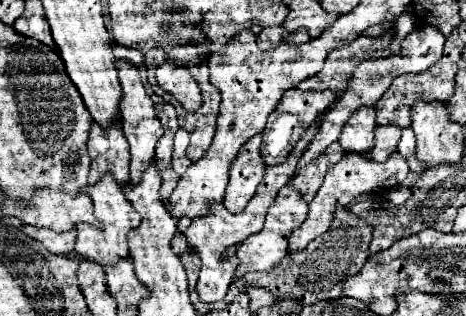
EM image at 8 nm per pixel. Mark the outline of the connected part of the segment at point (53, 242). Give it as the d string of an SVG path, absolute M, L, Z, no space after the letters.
M20 225L20 229L24 233L28 233L28 237L40 241L48 251L52 251L56 255L66 255L66 253L70 253L74 249L76 231L56 233L52 229L42 229L42 227L32 227L32 225Z

